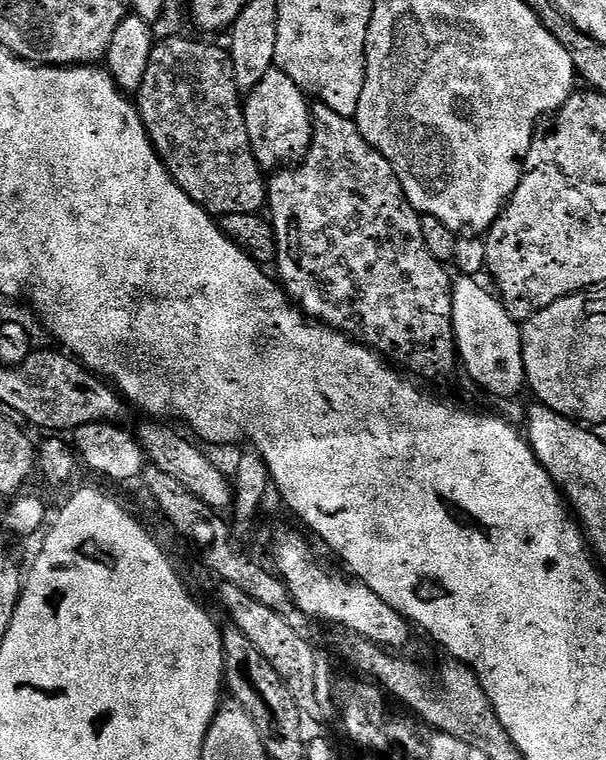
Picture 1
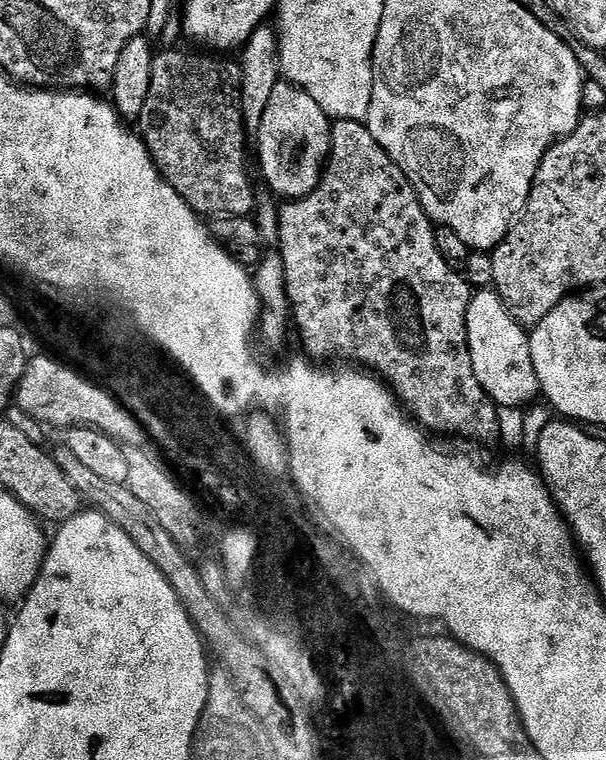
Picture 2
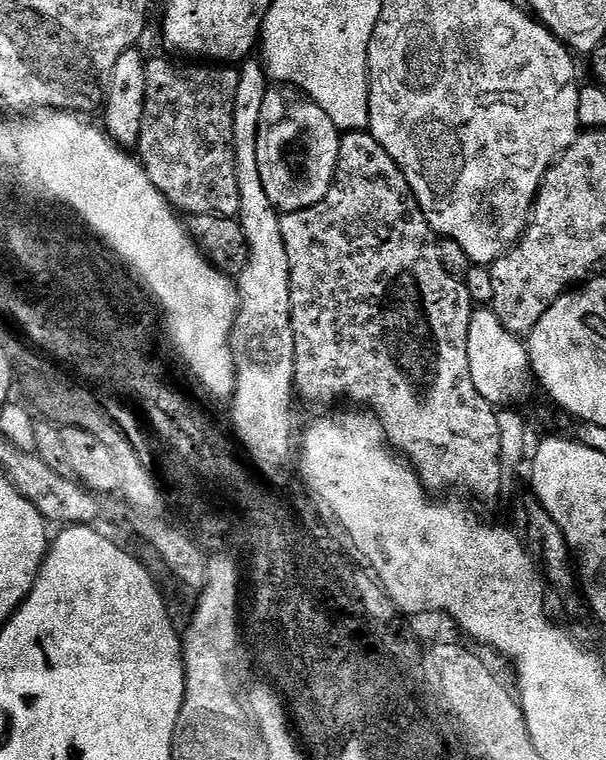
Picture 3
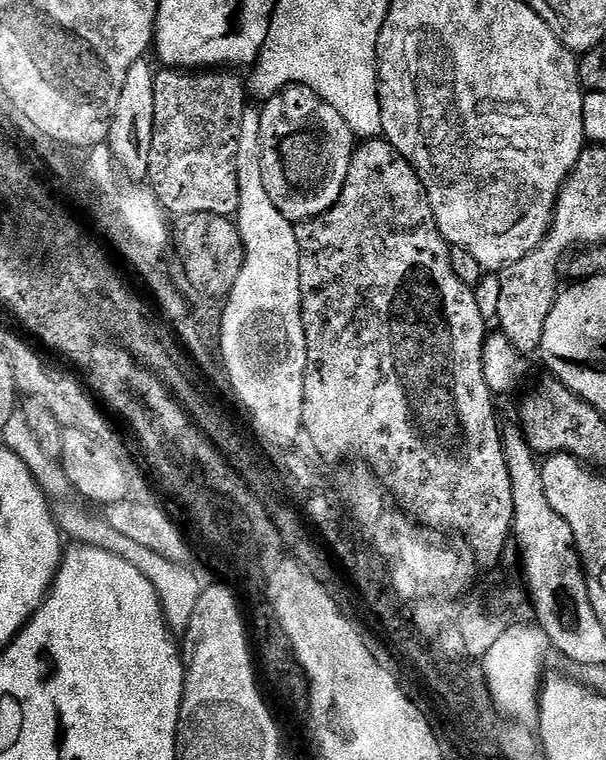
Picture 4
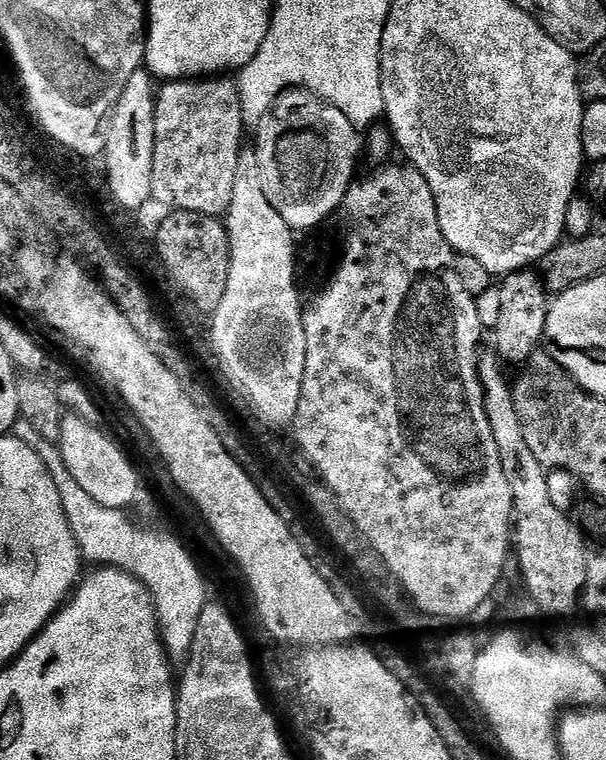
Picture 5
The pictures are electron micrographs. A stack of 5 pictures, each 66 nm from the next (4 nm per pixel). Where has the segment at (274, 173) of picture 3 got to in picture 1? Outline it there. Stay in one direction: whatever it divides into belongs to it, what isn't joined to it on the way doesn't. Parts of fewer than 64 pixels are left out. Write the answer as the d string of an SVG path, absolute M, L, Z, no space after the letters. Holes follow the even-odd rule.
M273 66L266 78L262 78L262 82L247 93L243 106L250 146L261 168L280 170L304 160L312 146L312 108L309 97L294 82L294 78Z

